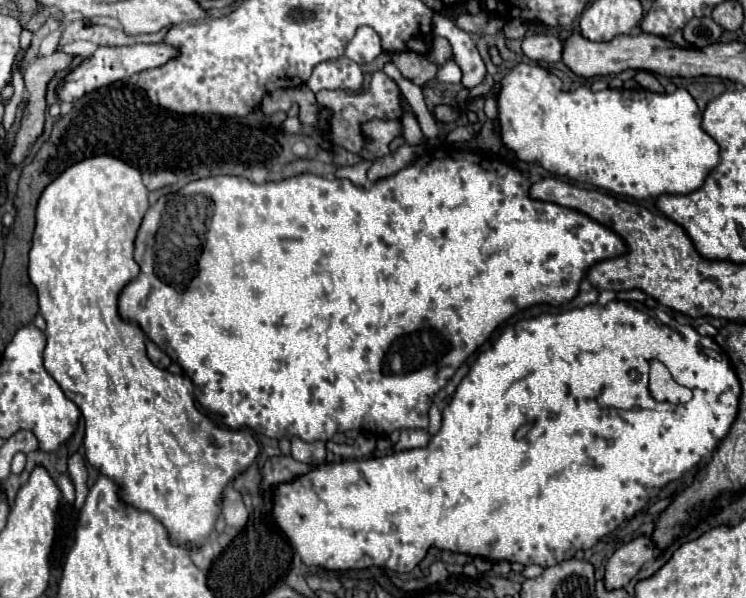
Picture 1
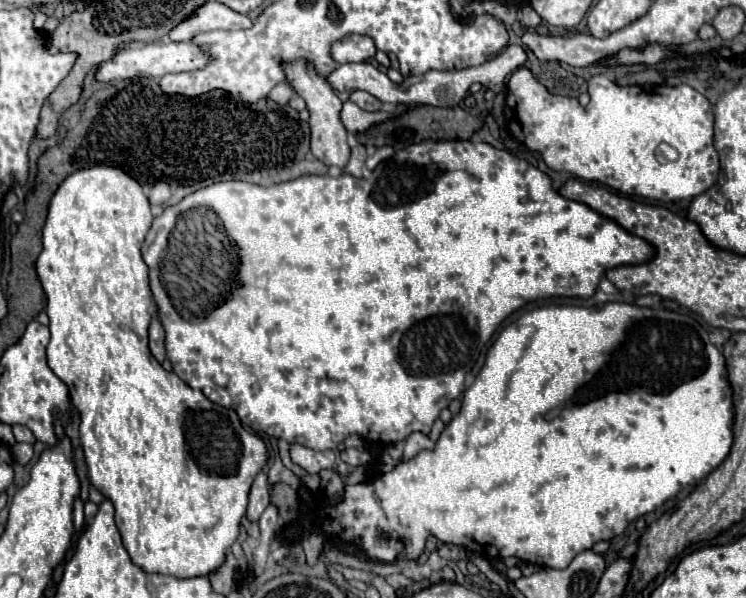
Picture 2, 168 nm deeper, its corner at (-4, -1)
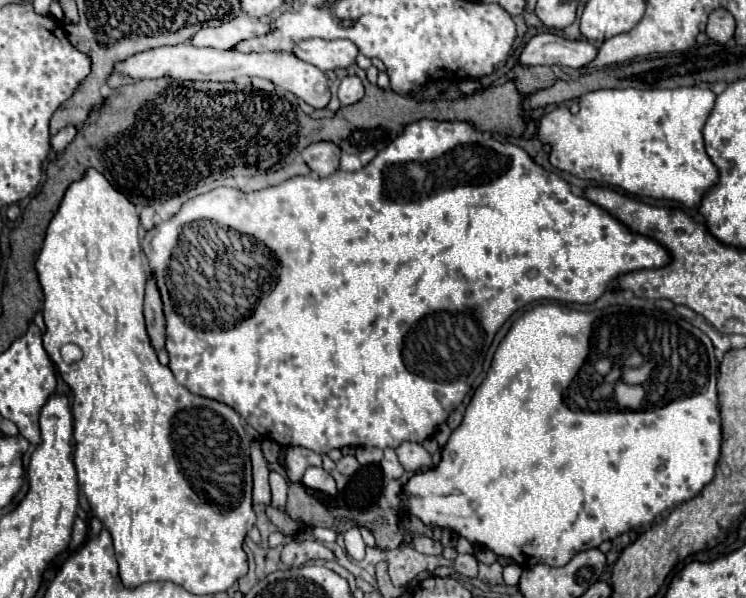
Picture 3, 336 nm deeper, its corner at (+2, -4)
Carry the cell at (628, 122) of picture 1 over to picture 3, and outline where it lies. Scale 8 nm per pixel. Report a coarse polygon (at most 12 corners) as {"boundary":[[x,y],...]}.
{"boundary":[[707,88],[601,89],[539,120],[557,170],[695,208]]}

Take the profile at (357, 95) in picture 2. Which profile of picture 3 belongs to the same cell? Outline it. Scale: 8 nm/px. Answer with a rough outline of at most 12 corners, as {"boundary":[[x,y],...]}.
{"boundary":[[357,76],[343,78],[337,96],[351,106],[365,96]]}

